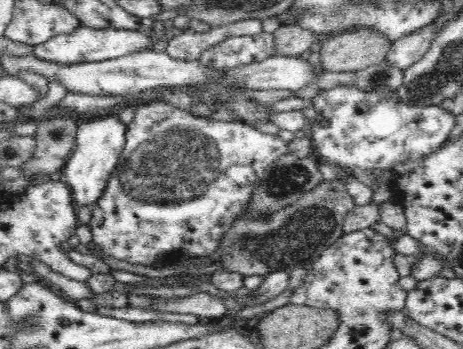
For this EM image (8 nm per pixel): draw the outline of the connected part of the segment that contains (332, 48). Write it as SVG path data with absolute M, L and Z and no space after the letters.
M355 29L325 38L320 50L322 68L329 72L357 72L386 60L392 42L375 31Z

